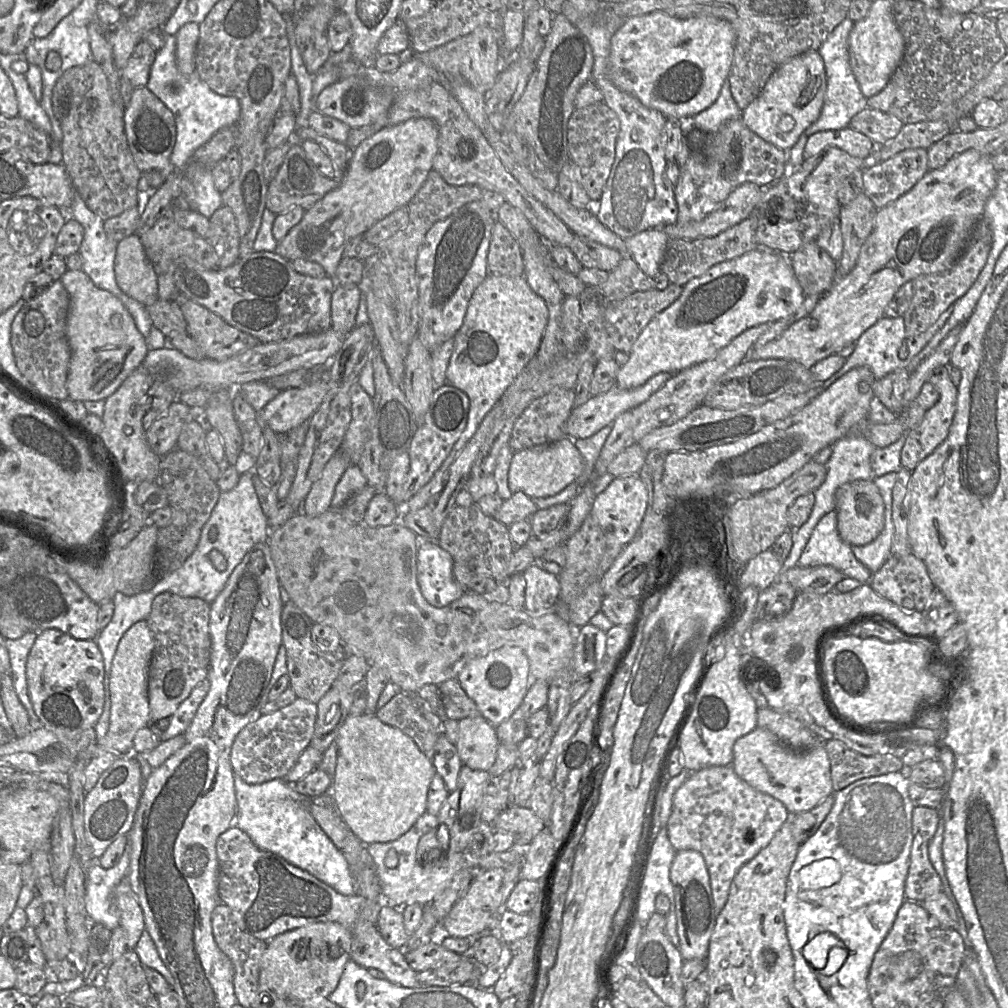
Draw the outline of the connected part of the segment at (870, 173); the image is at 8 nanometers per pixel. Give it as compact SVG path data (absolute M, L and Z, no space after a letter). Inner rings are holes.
M905 149L887 160L868 162L862 188L880 209L907 193L928 171L928 149Z

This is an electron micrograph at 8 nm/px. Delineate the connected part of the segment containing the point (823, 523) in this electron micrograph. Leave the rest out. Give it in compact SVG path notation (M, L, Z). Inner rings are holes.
M835 510L825 514L814 528L799 560L801 567L832 566L845 577L869 583L873 573L853 554L837 530Z

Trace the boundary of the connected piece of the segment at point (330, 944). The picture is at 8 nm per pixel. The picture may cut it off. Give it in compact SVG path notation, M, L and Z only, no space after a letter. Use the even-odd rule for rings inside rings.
M319 922L284 932L268 941L259 973L262 986L291 1001L327 998L350 960L352 932L335 922Z

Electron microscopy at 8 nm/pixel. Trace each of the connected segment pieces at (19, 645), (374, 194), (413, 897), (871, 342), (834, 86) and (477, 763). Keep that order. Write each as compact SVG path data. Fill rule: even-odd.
M27 632L19 639L4 639L4 645L10 657L11 672L14 677L14 690L29 715L31 728L40 725L39 718L30 700L26 678L26 662L36 637L36 633Z
M427 118L387 125L351 150L340 185L305 211L301 221L277 242L276 253L288 261L305 259L320 264L334 279L348 241L407 205L433 169L438 128Z
M424 812L412 827L398 839L391 842L366 845L366 849L374 863L374 870L381 887L382 899L386 905L401 909L414 903L422 906L429 905L450 884L453 877L465 867L465 859L462 852L455 853L446 859L441 856L439 859L429 863L417 861L416 850L419 840L423 835L438 826L437 815ZM390 849L394 849L398 854L398 865L393 869L384 865L384 857Z
M954 304L951 305L944 313L940 315L938 320L930 326L925 332L914 337L907 337L905 321L901 317L882 316L874 325L868 328L860 338L855 342L855 350L846 359L842 368L824 381L821 386L824 389L829 388L838 379L843 377L850 370L859 367L868 367L876 379L881 379L887 374L902 368L908 368L911 360L927 345L932 337L943 328L950 319L954 311Z
M846 17L825 39L819 48L824 61L827 90L819 118L805 131L808 137L820 131L840 130L850 126L852 117L868 106L868 99L863 95L850 65L848 37L854 21Z
M466 717L458 721L455 744L463 765L488 771L495 763L499 740L495 727L484 717Z

